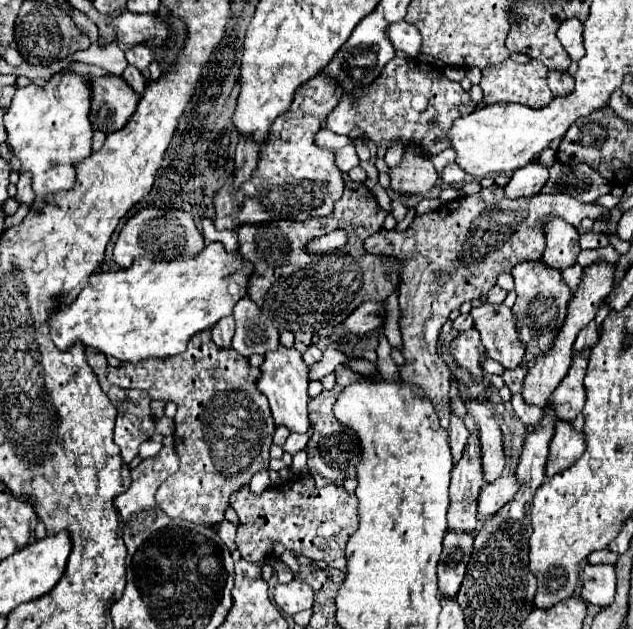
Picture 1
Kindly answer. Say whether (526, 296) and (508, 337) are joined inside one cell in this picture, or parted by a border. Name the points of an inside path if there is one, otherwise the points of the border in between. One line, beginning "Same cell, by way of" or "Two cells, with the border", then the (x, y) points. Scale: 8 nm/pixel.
Two cells, with the border (505, 369), (520, 367), (527, 350), (527, 346), (520, 340), (518, 332), (519, 319), (515, 317), (513, 309)

